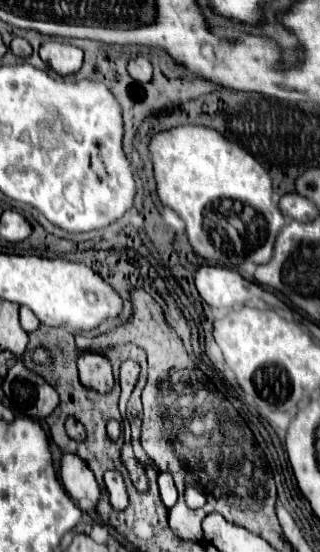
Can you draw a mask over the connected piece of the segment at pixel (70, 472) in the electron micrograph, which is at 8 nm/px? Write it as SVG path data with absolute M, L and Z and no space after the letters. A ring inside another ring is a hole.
M64 454L60 476L62 476L64 488L76 502L82 498L88 498L92 506L96 506L98 500L102 498L102 486L96 482L92 470L78 456Z

